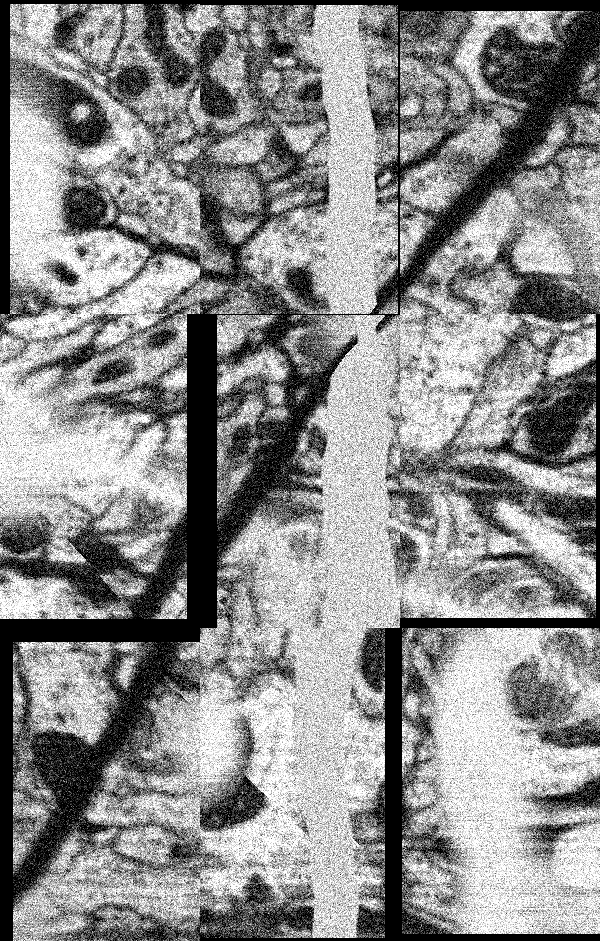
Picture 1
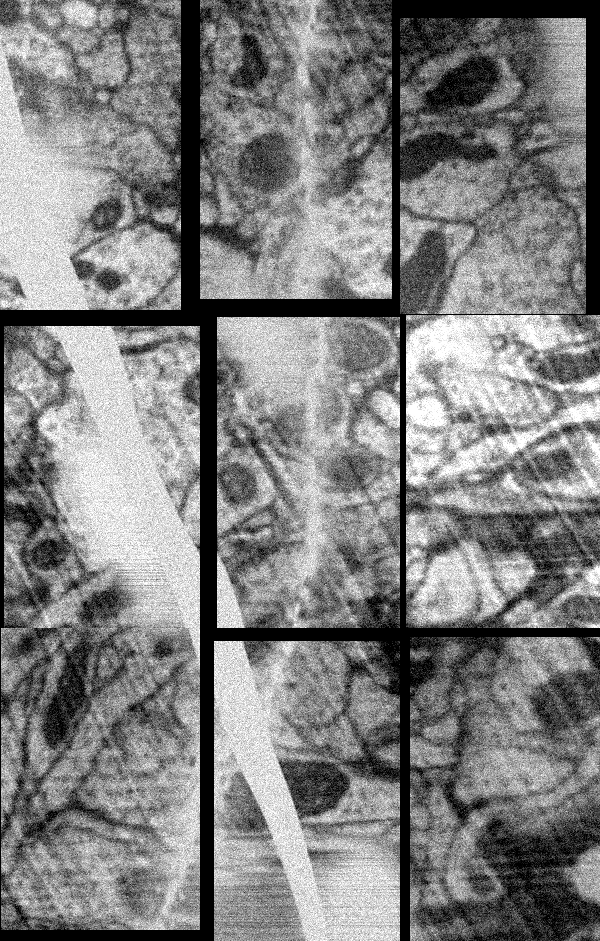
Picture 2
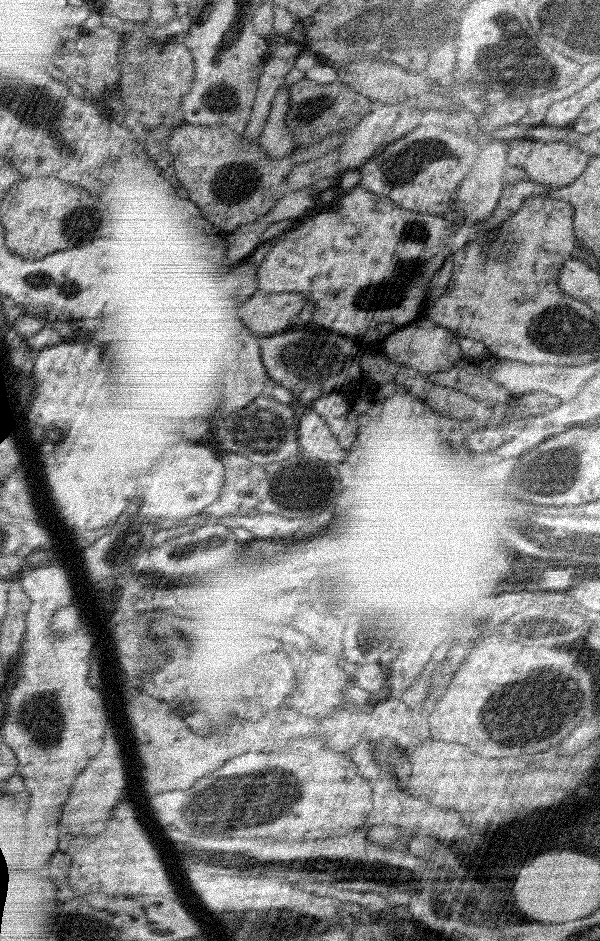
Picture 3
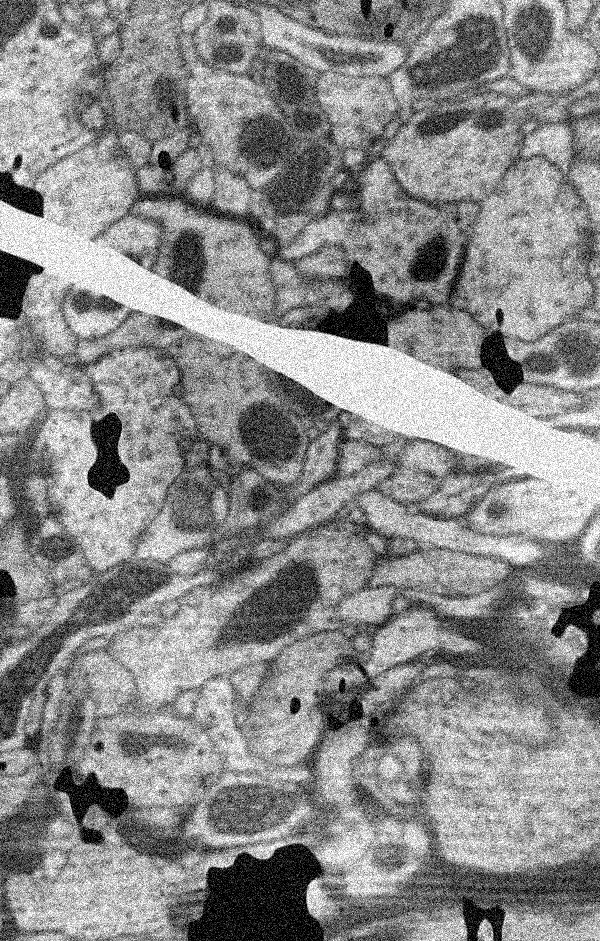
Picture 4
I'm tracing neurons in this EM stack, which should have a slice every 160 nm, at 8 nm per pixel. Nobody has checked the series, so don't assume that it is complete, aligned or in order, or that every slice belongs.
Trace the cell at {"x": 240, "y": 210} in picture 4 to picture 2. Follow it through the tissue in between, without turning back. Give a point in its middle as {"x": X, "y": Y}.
{"x": 230, "y": 211}

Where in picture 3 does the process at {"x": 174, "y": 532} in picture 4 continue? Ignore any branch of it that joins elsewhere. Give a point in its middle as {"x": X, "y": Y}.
{"x": 187, "y": 480}

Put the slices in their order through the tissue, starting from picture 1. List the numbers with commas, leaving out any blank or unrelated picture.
1, 3, 2, 4

